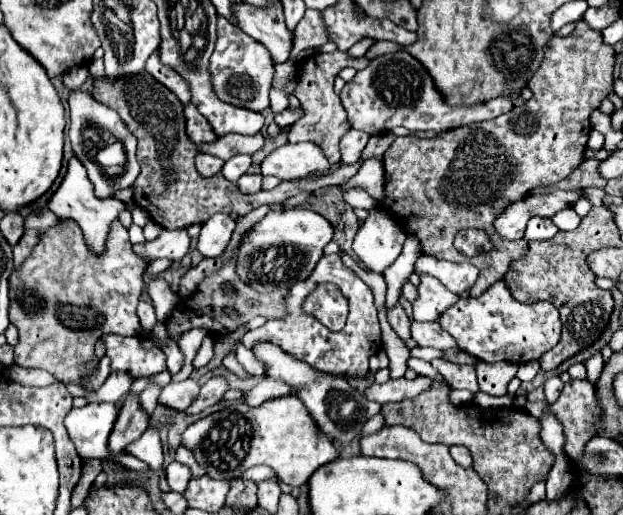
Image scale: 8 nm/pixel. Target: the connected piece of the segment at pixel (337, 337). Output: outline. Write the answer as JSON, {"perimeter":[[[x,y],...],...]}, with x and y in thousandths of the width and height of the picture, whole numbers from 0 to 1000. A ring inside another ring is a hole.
{"perimeter":[[[523,495],[510,507],[507,522],[501,526],[501,534],[491,546],[475,546],[475,553],[469,553],[462,561],[462,573],[456,577],[456,592],[459,592],[459,612],[453,619],[430,619],[421,635],[414,639],[401,639],[392,647],[392,662],[395,670],[404,670],[408,662],[437,662],[443,670],[449,670],[459,685],[475,689],[478,697],[488,697],[491,705],[498,705],[504,717],[514,720],[526,720],[526,724],[578,724],[587,728],[591,717],[591,697],[610,682],[613,662],[610,662],[610,631],[607,631],[607,616],[604,616],[604,596],[600,596],[600,581],[597,581],[597,565],[594,557],[565,526],[559,522],[543,495]],[[514,550],[536,550],[539,557],[546,557],[549,573],[555,577],[559,592],[562,592],[562,608],[555,619],[555,631],[549,643],[526,643],[520,631],[514,631],[514,623],[507,623],[507,616],[491,612],[485,604],[485,592],[491,584],[491,577],[514,553]]]}

